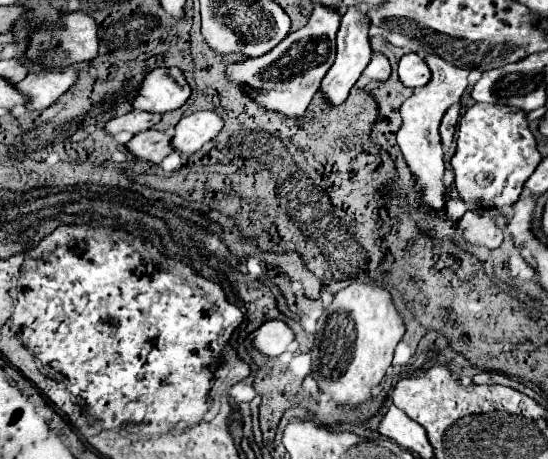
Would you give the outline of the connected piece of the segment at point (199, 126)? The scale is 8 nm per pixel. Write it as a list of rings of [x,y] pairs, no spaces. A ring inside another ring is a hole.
[[[198,111],[182,117],[174,127],[172,149],[180,155],[196,153],[206,141],[210,141],[222,129],[222,119],[214,111]]]

